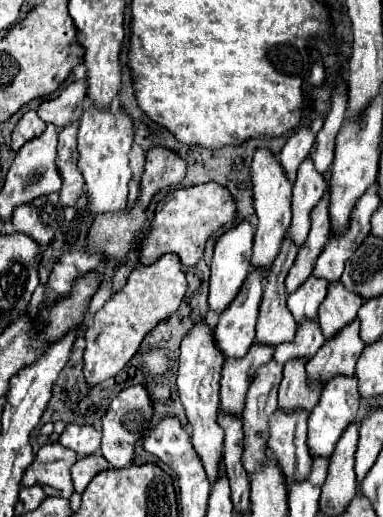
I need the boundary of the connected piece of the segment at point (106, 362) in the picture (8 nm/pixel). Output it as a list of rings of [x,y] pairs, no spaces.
[[[160,256],[150,266],[134,268],[122,290],[94,314],[94,324],[86,330],[84,350],[84,378],[88,386],[96,386],[116,376],[140,348],[144,336],[164,318],[174,314],[186,294],[186,276],[178,256]]]

